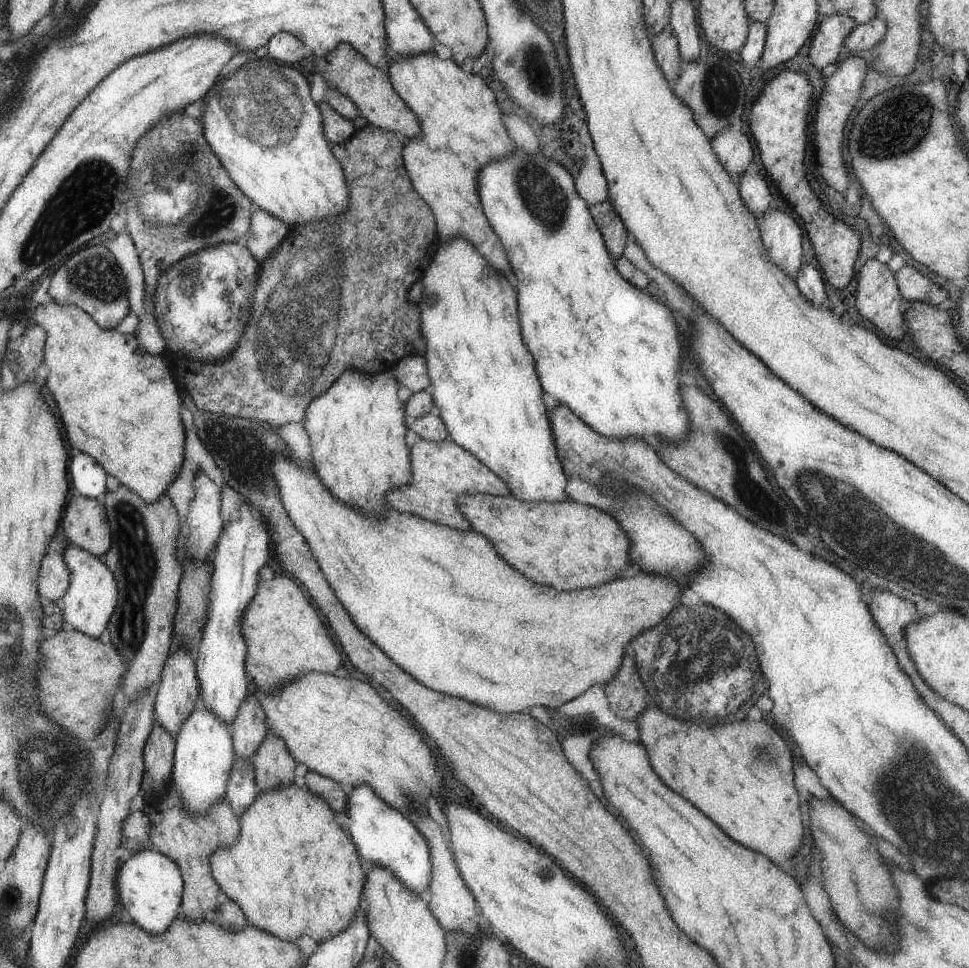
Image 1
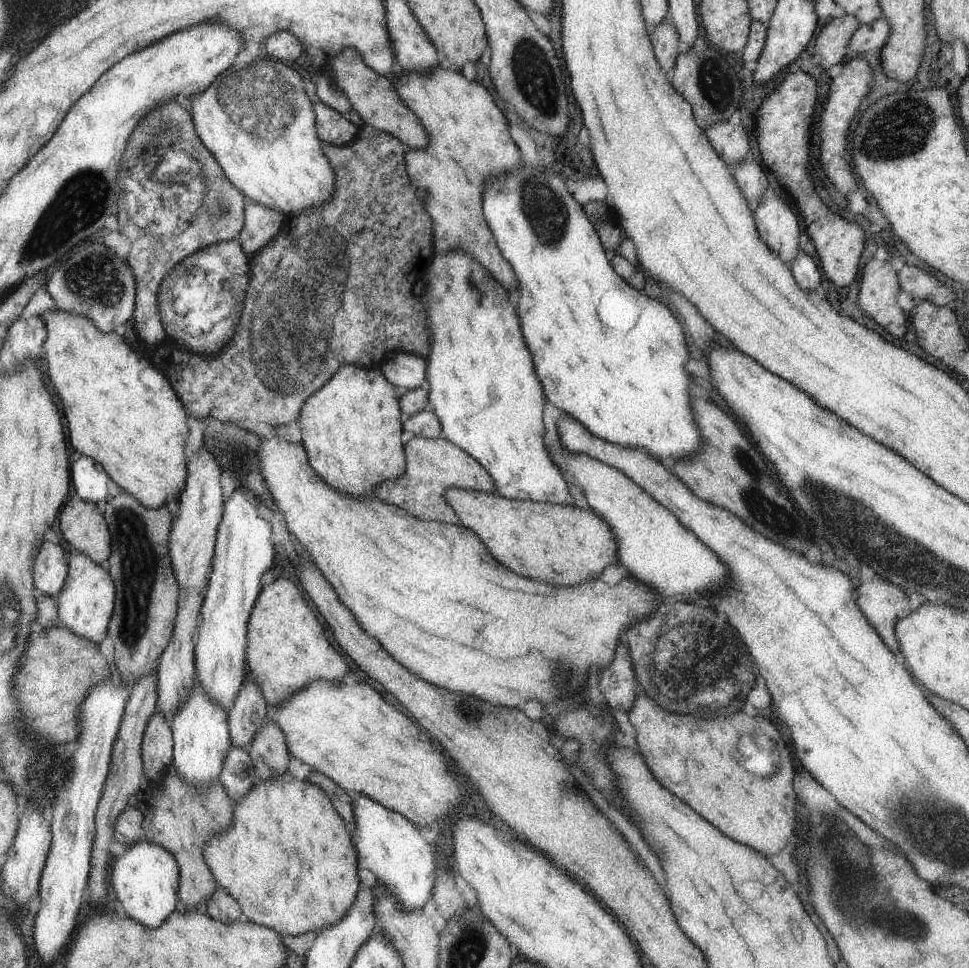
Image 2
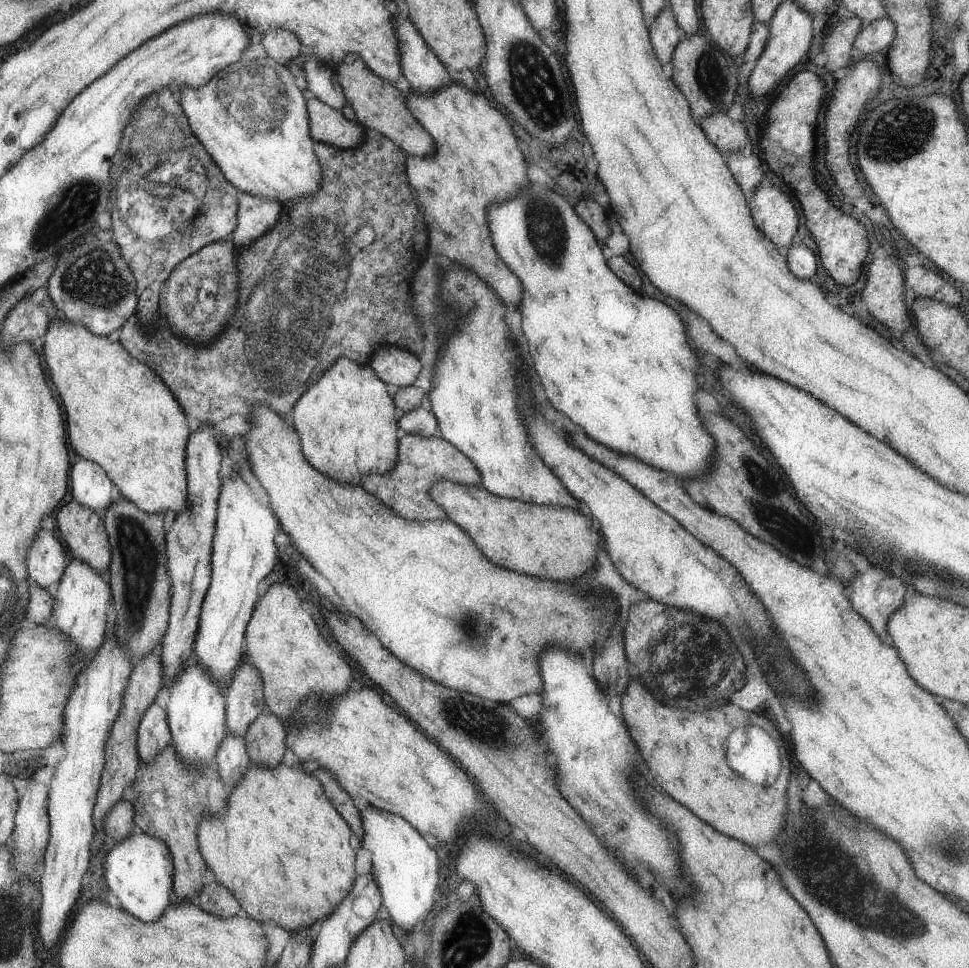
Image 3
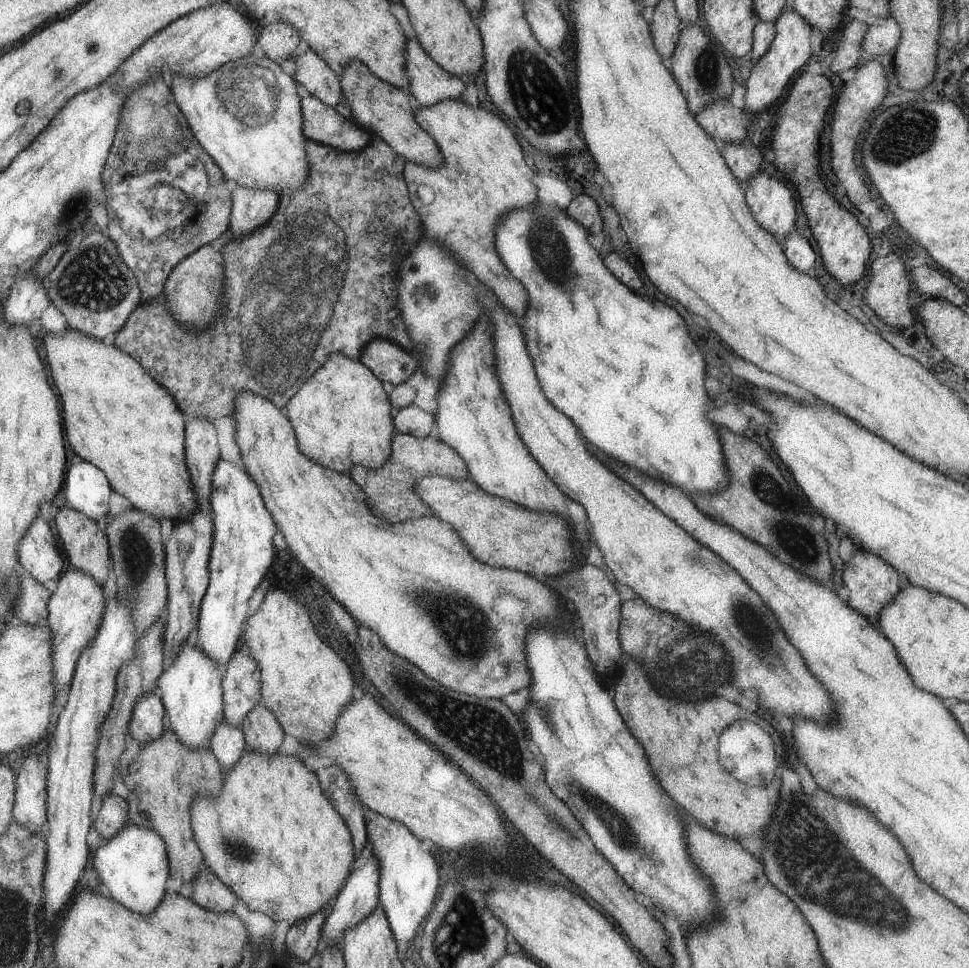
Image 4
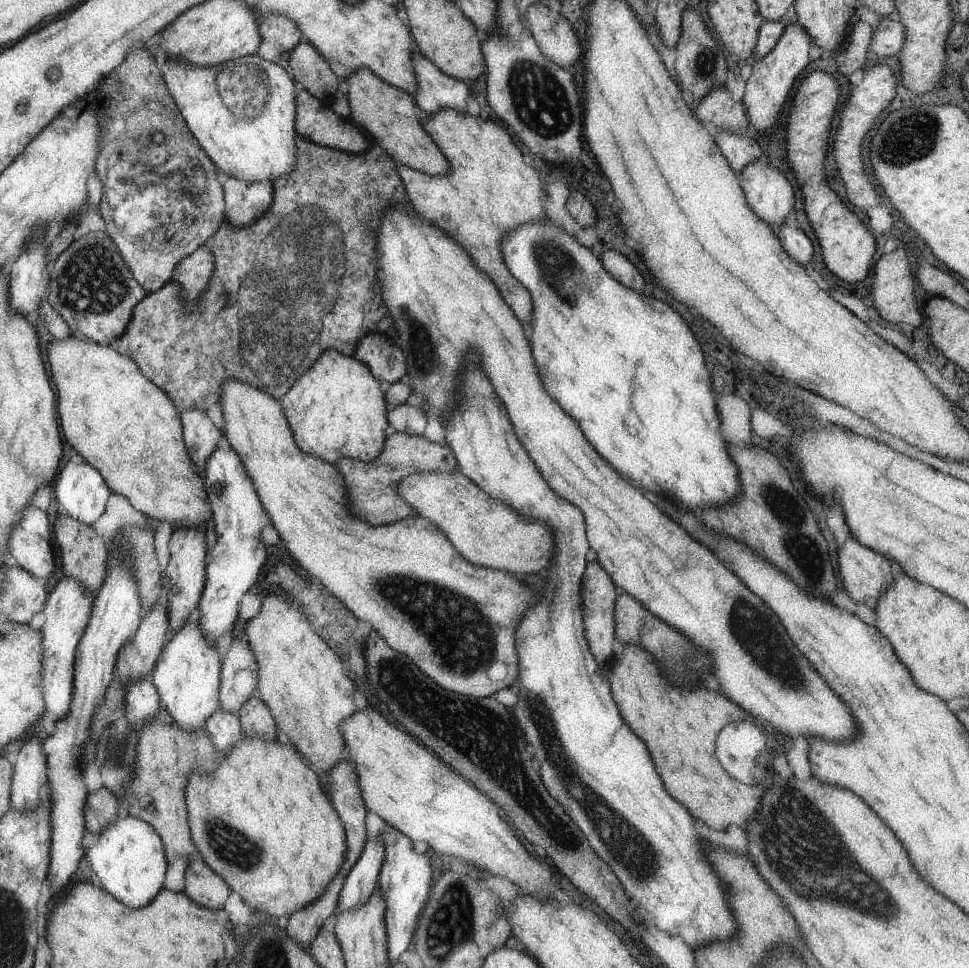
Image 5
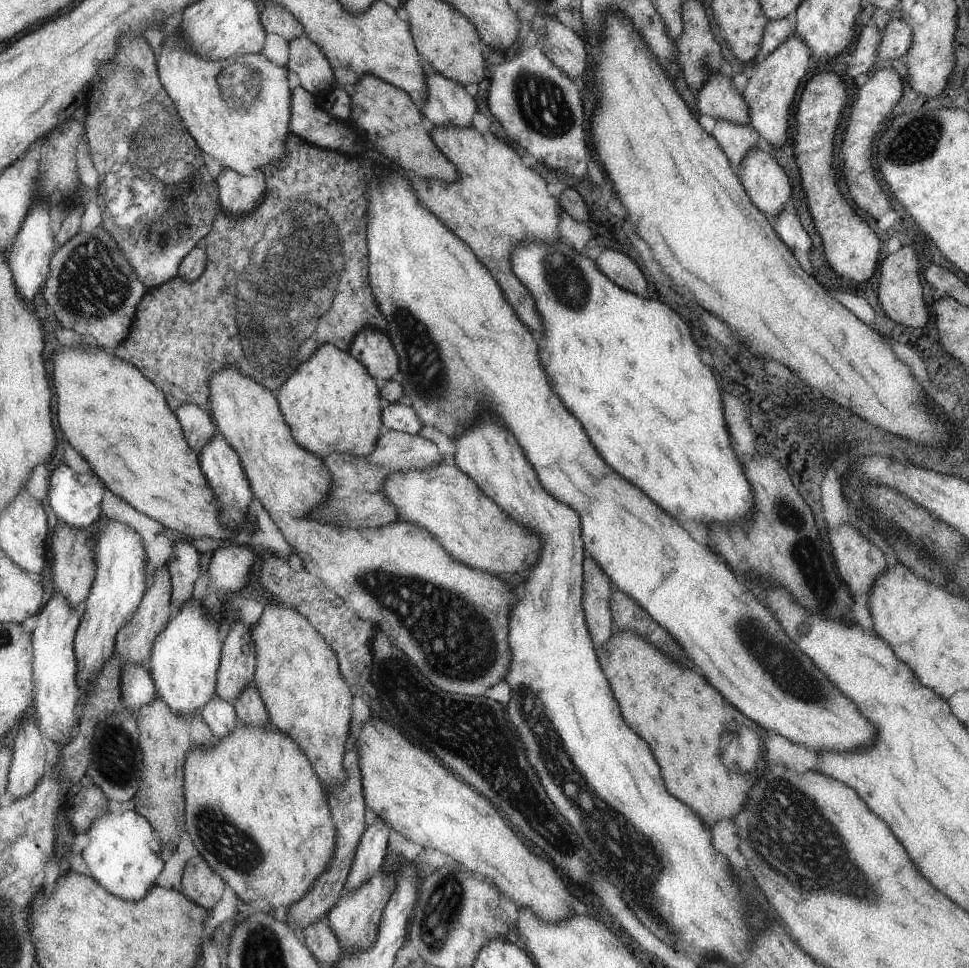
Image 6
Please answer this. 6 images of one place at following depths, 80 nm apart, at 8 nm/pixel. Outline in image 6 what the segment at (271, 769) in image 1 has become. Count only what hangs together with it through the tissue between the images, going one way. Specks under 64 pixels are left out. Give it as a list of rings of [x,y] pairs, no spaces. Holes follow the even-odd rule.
[[[252,684],[244,689],[232,704],[240,723],[262,729],[270,728],[268,711],[256,687],[252,686]]]

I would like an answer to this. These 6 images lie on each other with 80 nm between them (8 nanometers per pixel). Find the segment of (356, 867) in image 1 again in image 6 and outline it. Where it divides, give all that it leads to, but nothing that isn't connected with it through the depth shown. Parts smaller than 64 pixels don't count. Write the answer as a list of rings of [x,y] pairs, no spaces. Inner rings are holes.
[[[238,723],[232,732],[220,739],[212,747],[194,747],[189,756],[186,757],[184,768],[184,797],[185,810],[183,812],[183,822],[185,830],[196,846],[200,855],[208,863],[208,866],[230,887],[240,900],[265,908],[274,913],[278,908],[288,909],[306,897],[314,883],[329,869],[330,861],[333,861],[334,853],[337,850],[337,827],[333,819],[333,813],[329,807],[328,795],[320,776],[313,769],[312,763],[306,756],[305,751],[300,747],[296,740],[292,740],[288,735],[273,730],[272,728],[262,729],[260,727],[246,726]]]

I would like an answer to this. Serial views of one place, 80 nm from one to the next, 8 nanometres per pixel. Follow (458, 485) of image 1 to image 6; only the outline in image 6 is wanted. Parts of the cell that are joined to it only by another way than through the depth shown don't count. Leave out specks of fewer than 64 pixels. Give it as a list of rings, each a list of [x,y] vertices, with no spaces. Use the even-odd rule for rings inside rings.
[[[389,403],[381,411],[384,426],[372,454],[364,458],[333,452],[322,458],[333,476],[333,493],[313,512],[322,523],[357,529],[394,525],[392,522],[399,520],[399,514],[383,493],[385,480],[398,471],[423,471],[443,463],[442,450],[433,441],[418,435],[425,424],[412,405]]]

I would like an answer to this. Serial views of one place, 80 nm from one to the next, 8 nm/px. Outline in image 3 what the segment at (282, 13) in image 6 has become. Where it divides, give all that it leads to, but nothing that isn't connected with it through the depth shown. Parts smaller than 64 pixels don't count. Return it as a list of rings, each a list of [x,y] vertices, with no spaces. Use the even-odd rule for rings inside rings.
[[[278,29],[266,33],[259,38],[263,55],[273,58],[285,65],[290,63],[292,58],[296,58],[302,50],[299,38],[286,29]]]

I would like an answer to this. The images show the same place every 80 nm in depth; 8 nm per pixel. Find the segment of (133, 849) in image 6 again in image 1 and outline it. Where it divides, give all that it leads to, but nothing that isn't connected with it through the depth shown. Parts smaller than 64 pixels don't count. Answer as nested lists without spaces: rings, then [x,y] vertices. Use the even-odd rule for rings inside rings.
[[[152,846],[133,854],[122,863],[118,882],[122,906],[130,914],[134,924],[150,930],[150,934],[162,934],[176,921],[185,883],[181,867],[169,856],[154,850]]]

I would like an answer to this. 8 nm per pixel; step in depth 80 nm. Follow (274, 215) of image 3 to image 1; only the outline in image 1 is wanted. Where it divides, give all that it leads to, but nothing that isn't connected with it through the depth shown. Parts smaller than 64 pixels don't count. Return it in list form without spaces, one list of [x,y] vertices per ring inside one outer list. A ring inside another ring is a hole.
[[[254,208],[248,247],[258,262],[263,263],[281,246],[290,232],[285,222],[262,209]]]

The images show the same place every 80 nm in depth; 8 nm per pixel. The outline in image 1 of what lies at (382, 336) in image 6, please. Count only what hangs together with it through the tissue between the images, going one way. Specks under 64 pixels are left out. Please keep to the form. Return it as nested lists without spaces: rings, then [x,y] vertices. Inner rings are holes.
[[[422,355],[405,356],[391,370],[395,379],[413,393],[430,390],[431,380],[427,373],[427,362]]]

